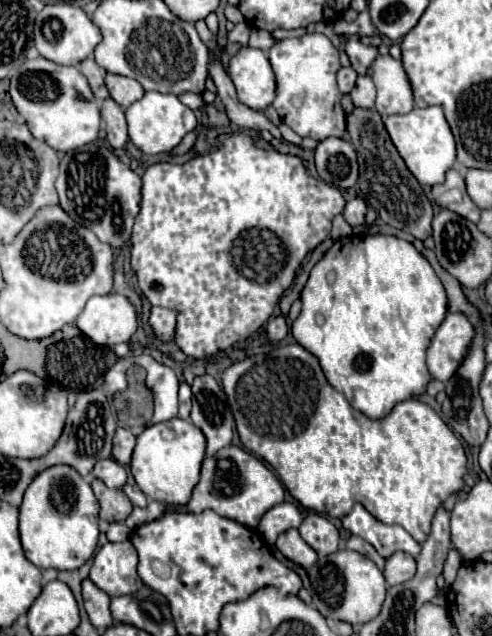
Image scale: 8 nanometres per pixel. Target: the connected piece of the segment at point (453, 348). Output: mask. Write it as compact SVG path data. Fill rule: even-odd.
M448 313L428 347L428 369L434 379L448 381L468 355L474 325L464 313Z

